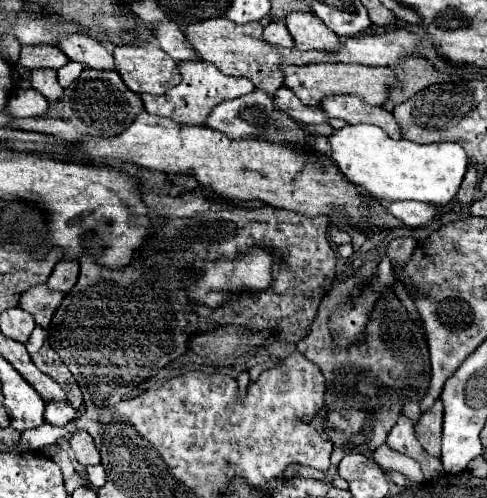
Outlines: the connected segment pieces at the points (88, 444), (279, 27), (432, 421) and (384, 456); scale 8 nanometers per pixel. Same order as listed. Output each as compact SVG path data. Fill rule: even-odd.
M74 433L70 439L70 447L74 449L78 463L100 465L100 453L94 445L94 439L88 433Z
M270 23L268 27L264 27L264 41L268 41L270 45L294 47L294 41L284 23Z
M438 399L426 413L422 413L422 419L416 423L416 437L418 437L418 441L434 457L440 457L442 415L444 415L444 405Z
M382 445L380 449L376 449L376 451L372 453L372 459L374 459L380 467L390 469L390 471L398 471L398 473L402 473L404 477L408 477L408 479L412 479L412 481L422 481L422 479L424 479L422 471L420 471L420 465L418 465L414 459L410 459L410 457L398 453L398 451L394 451L394 449L390 449L388 445Z

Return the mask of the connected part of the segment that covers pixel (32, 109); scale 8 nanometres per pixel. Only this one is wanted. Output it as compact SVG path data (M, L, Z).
M20 89L10 97L8 107L14 117L34 117L46 111L46 99L42 93L36 93L36 89Z

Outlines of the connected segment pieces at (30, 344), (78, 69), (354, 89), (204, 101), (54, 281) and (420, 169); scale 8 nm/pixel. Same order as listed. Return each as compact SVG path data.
M36 327L36 329L32 331L32 335L30 335L30 339L26 341L26 351L28 351L30 355L34 355L34 353L42 347L44 339L46 339L46 331L44 331L42 327Z
M68 61L64 67L60 67L58 69L58 83L62 85L62 87L68 87L68 85L72 85L76 79L78 79L78 75L82 73L82 65L80 63L72 63L72 61Z
M312 63L302 67L284 67L280 71L284 73L284 85L292 89L294 95L308 107L320 107L322 97L328 97L328 95L358 95L368 105L384 105L384 101L388 99L388 91L396 79L392 69L388 67L370 67L370 65L358 65L358 63Z
M183 61L178 63L178 70L182 81L180 81L180 85L172 87L168 93L140 95L148 113L168 117L168 119L172 119L176 123L184 123L184 125L204 125L212 107L216 107L222 101L236 99L236 97L242 97L242 95L248 95L254 91L254 85L250 79L224 75L220 69L216 69L216 65L206 63L206 61Z
M60 261L50 279L48 279L48 289L58 291L58 293L68 293L78 281L78 263L76 261Z
M344 125L342 129L336 129L328 137L332 151L330 157L336 161L338 169L354 183L364 187L370 195L374 195L380 201L426 201L432 205L446 205L450 199L458 193L458 187L464 179L464 173L468 169L468 157L464 149L458 143L432 143L432 145L418 145L408 139L394 141L390 139L380 127L376 125Z

